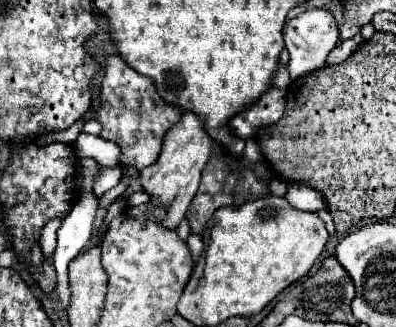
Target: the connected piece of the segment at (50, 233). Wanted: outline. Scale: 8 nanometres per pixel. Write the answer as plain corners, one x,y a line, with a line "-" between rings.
52,219
48,221
48,225
44,225
44,231
42,231
42,237
40,237
40,247
42,247
42,253
44,257
52,257
54,255
54,249
56,249
56,229
60,227
62,219

